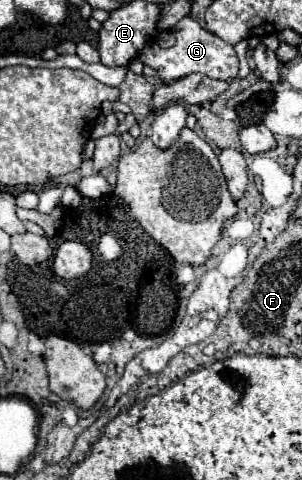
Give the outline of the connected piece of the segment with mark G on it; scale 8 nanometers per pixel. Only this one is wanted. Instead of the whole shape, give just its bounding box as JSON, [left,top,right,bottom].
[138,16,238,84]

